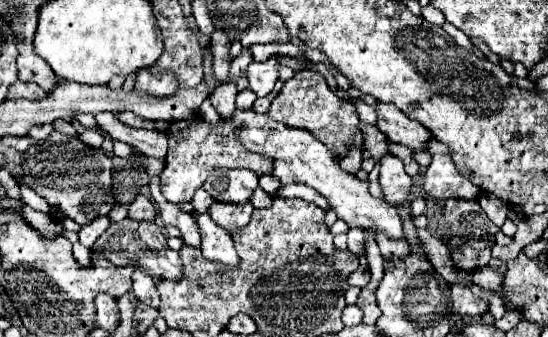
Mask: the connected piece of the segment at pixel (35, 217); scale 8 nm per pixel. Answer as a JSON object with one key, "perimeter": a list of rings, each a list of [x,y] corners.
{"perimeter":[[[23,206],[21,216],[23,216],[35,230],[39,230],[43,236],[53,238],[53,236],[59,236],[59,234],[63,232],[63,226],[57,222],[57,218],[53,218],[53,216],[49,216],[49,214],[43,214],[43,212],[35,212],[35,210],[31,210],[29,206]]]}

